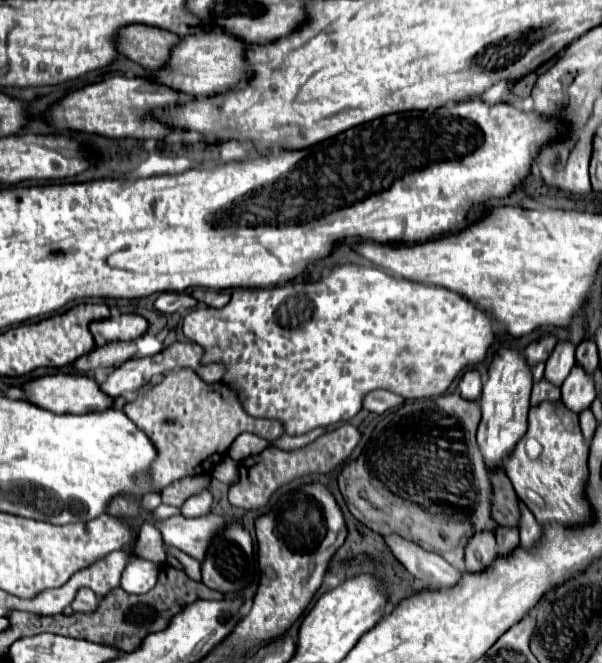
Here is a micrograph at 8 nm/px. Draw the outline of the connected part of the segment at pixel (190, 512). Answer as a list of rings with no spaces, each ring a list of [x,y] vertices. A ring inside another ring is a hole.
[[[202,491],[194,497],[190,497],[184,505],[182,505],[182,515],[184,517],[200,517],[200,515],[206,515],[210,511],[210,503],[212,503],[212,495],[210,491]]]

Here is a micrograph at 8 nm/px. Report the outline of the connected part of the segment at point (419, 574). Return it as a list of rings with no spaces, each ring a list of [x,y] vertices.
[[[390,535],[386,539],[390,545],[394,557],[420,581],[434,589],[450,589],[462,579],[462,571],[452,567],[448,561],[444,561],[440,555],[424,551],[422,547],[416,547],[414,543],[404,541],[398,535]]]

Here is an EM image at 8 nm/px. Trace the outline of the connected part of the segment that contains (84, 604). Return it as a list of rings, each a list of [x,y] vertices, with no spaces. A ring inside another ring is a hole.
[[[80,589],[74,603],[72,603],[72,609],[76,613],[94,613],[96,607],[98,607],[98,597],[90,591],[90,589]],[[82,591],[82,593],[80,593]]]

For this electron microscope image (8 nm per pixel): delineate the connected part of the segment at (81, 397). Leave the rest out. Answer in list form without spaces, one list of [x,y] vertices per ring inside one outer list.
[[[58,373],[58,375],[46,375],[40,379],[34,379],[30,383],[24,385],[24,391],[28,395],[28,399],[32,403],[36,403],[38,407],[50,409],[54,413],[88,413],[88,411],[106,411],[112,407],[114,399],[110,395],[106,395],[100,385],[96,383],[96,379],[88,377],[88,375],[80,375],[80,373]]]

